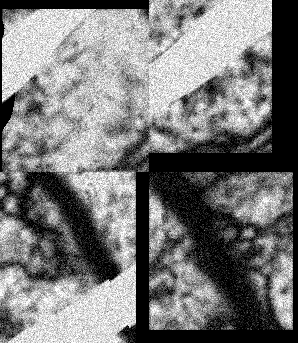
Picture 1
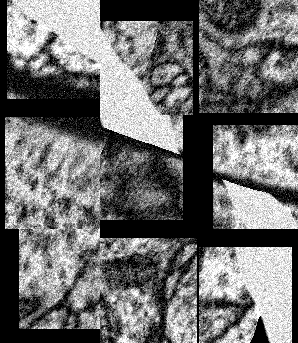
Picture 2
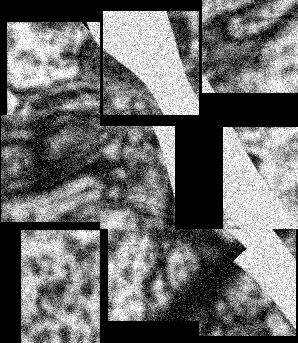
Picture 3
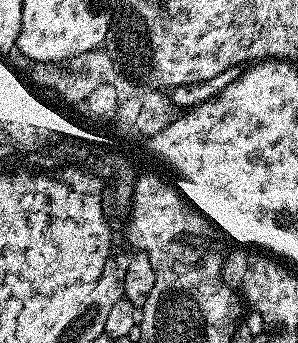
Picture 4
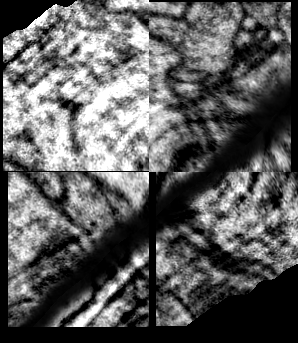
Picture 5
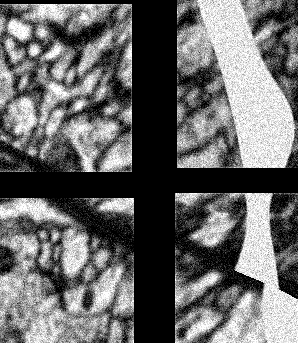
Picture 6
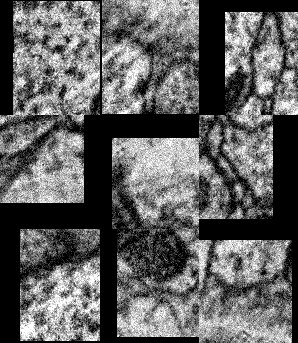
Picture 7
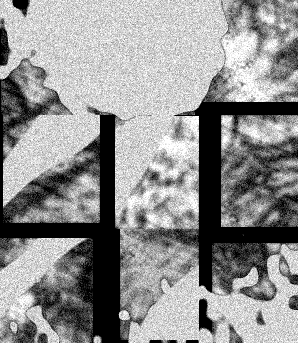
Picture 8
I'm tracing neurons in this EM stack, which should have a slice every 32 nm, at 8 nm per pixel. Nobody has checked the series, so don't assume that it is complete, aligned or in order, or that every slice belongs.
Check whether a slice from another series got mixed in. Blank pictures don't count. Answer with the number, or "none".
6

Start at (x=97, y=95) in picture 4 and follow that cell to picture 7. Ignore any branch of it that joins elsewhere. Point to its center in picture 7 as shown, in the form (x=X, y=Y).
(x=142, y=306)

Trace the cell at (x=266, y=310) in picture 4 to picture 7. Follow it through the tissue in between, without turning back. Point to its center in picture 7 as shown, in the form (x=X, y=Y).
(x=256, y=155)

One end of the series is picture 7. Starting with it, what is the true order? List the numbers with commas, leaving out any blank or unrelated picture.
7, 8, 3, 2, 5, 1, 4

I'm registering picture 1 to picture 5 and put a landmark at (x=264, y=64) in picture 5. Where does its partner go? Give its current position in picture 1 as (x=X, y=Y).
(x=34, y=196)

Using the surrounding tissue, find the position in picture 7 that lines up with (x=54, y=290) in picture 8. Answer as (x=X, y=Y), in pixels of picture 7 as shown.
(x=166, y=48)

